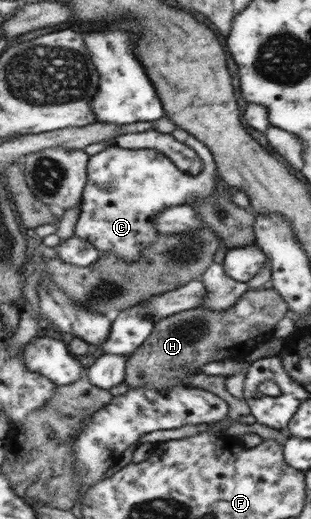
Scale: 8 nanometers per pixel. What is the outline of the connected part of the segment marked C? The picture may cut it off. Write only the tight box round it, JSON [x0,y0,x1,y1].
[75,127,218,261]

